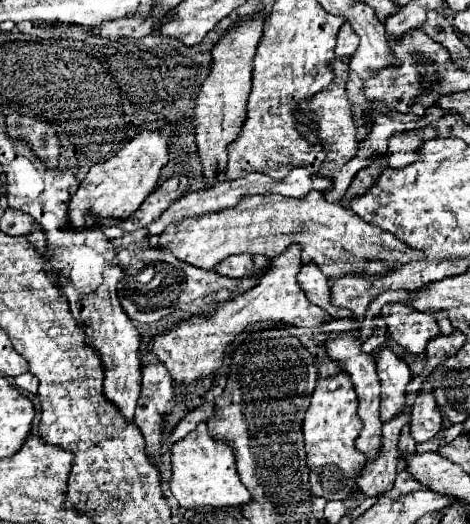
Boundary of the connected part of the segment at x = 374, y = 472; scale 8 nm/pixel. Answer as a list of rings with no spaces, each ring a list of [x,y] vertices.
[[[413,377],[411,385],[407,385],[407,413],[401,413],[399,417],[393,417],[391,421],[383,423],[383,441],[381,451],[375,459],[371,459],[365,465],[365,471],[361,473],[357,485],[367,497],[377,497],[387,493],[393,487],[395,475],[397,475],[397,439],[399,431],[405,423],[411,421],[411,405],[421,389],[423,377]]]

